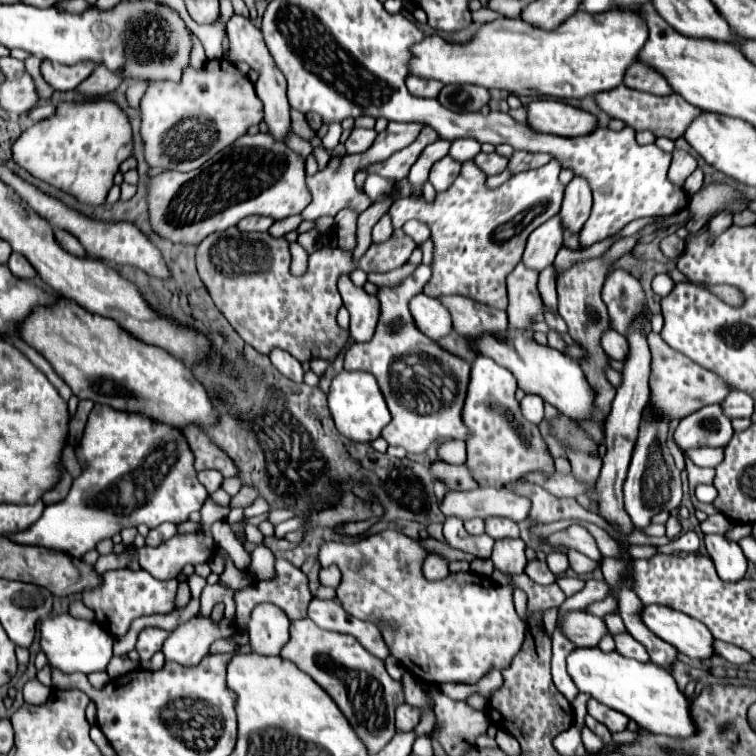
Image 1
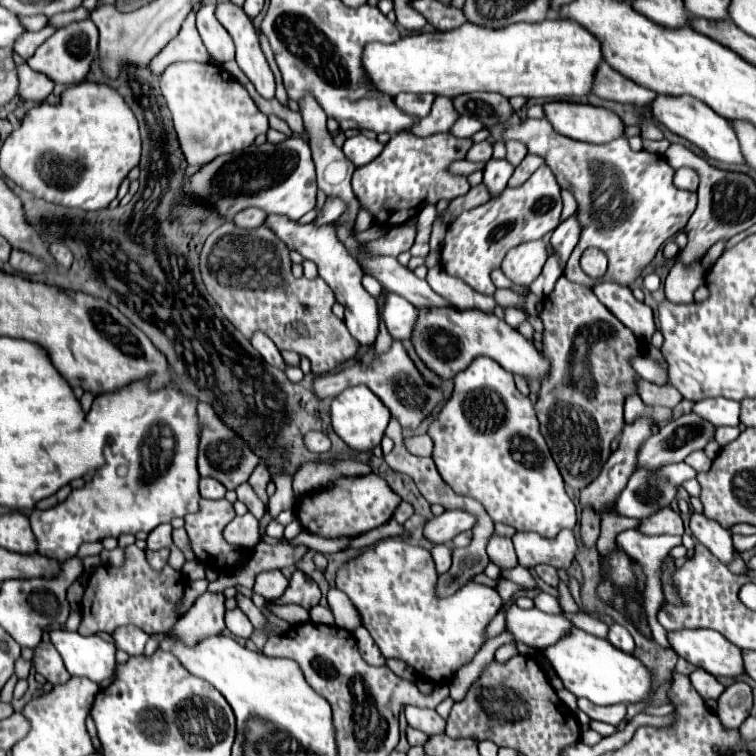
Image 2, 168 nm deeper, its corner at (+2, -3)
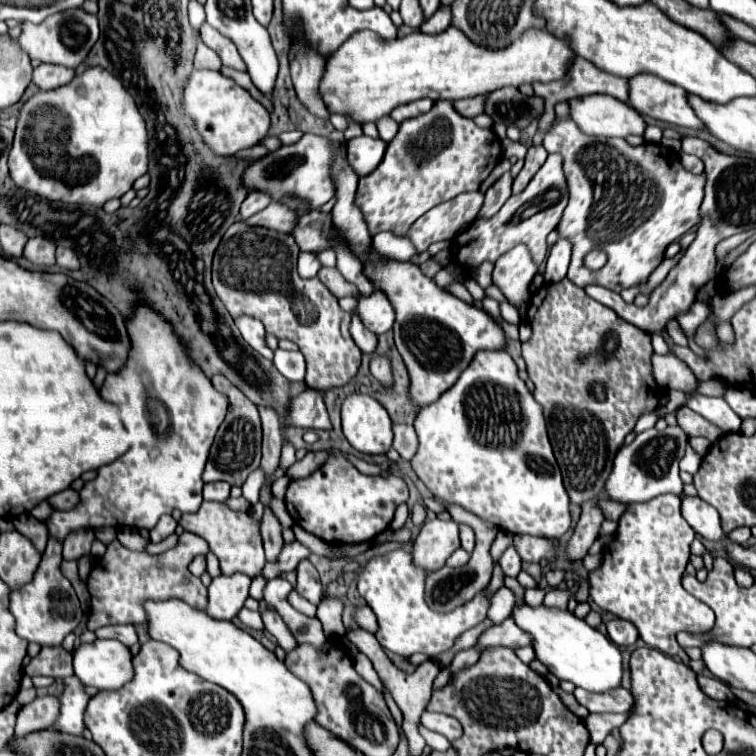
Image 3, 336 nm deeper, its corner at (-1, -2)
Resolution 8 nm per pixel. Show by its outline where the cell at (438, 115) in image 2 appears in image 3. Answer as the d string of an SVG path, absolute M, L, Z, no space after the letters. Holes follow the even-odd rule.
M473 97L473 99L463 99L463 101L455 101L455 111L463 117L475 117L481 113L483 109L483 97Z

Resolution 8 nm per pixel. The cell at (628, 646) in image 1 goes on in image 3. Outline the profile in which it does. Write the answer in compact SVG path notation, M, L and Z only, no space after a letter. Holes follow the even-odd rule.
M611 619L605 623L607 625L607 633L609 633L609 639L615 643L615 645L633 645L639 637L639 631L635 629L635 625L631 625L629 621L623 621L623 619Z

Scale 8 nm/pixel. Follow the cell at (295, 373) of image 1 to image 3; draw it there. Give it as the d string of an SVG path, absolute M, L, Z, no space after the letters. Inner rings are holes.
M239 317L237 321L235 321L235 325L239 327L239 331L241 331L241 335L243 335L243 339L251 345L251 347L255 347L255 351L259 351L263 357L267 357L267 359L273 359L273 351L267 347L267 343L265 343L265 327L263 327L263 323L259 321L259 319L253 319L253 317Z

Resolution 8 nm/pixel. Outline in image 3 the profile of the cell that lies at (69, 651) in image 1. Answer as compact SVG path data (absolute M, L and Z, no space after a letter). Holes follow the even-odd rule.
M115 639L81 643L73 651L75 675L95 689L119 689L131 681L131 653Z

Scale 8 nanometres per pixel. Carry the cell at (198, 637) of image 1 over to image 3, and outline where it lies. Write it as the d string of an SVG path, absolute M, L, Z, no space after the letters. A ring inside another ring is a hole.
M235 573L231 577L227 575L215 577L213 583L207 587L209 601L205 613L211 615L213 619L231 621L243 607L243 601L249 597L247 593L249 585L251 585L251 577L243 573Z

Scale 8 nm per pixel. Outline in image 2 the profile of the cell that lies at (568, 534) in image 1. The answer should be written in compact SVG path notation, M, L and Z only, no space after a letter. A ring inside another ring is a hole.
M562 530L556 538L540 538L536 532L516 532L512 542L518 562L526 568L550 564L558 570L566 570L578 550L578 540L572 530Z

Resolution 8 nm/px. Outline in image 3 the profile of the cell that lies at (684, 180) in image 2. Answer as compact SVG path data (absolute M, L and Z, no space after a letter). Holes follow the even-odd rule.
M681 153L681 165L683 165L689 173L695 173L695 175L701 175L701 173L703 173L703 163L701 163L699 157L695 157L695 155L685 155L685 153Z

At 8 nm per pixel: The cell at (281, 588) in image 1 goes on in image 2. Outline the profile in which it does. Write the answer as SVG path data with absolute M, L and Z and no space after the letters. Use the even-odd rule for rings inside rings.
M296 570L290 578L290 584L280 600L276 604L300 604L304 608L312 608L320 602L320 588L318 584L306 576L302 570Z

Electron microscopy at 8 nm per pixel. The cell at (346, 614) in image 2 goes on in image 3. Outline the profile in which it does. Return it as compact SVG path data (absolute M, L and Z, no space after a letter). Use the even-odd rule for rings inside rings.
M357 605L351 617L353 617L353 621L355 621L359 627L363 627L363 629L367 629L367 631L371 631L371 633L377 631L377 619L375 619L373 611L371 611L367 605Z

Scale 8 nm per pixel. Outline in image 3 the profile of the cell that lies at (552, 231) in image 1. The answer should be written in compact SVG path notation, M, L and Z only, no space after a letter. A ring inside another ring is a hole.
M515 245L495 261L493 283L503 291L509 303L525 305L529 301L529 285L539 271L539 265L531 261L531 253L525 245Z

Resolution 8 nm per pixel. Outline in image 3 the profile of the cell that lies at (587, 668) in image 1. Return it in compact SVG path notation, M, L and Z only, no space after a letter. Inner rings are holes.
M521 605L513 609L515 623L533 635L537 659L561 681L571 681L575 687L587 689L591 693L607 693L621 687L623 677L623 657L615 643L609 641L601 631L589 627L583 619L575 617L571 611L559 611L549 607L527 607Z

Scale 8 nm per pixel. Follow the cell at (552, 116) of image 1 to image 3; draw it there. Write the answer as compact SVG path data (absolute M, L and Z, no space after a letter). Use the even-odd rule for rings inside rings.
M609 95L575 97L569 103L569 115L579 129L593 137L643 135L645 121L629 105Z

